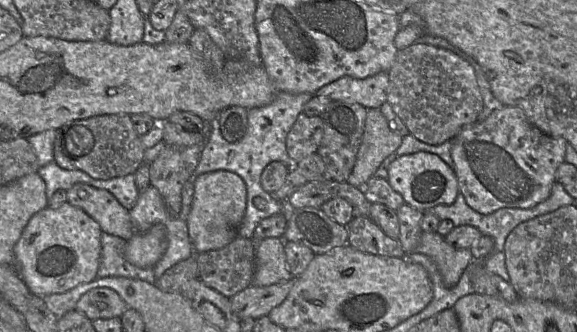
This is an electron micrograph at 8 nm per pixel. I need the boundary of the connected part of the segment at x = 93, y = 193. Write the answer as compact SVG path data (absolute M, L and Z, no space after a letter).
M77 183L66 194L67 202L94 219L102 232L125 241L136 232L129 211L107 190Z

